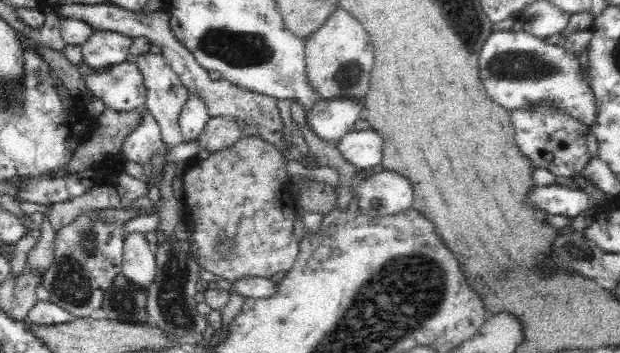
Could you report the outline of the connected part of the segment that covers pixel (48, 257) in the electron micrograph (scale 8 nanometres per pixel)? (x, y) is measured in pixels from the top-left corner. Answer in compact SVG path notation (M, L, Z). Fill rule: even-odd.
M48 221L44 225L39 225L40 237L37 244L27 253L25 267L36 272L40 279L38 283L43 282L43 277L53 262L53 253L56 241L56 231L51 227Z

